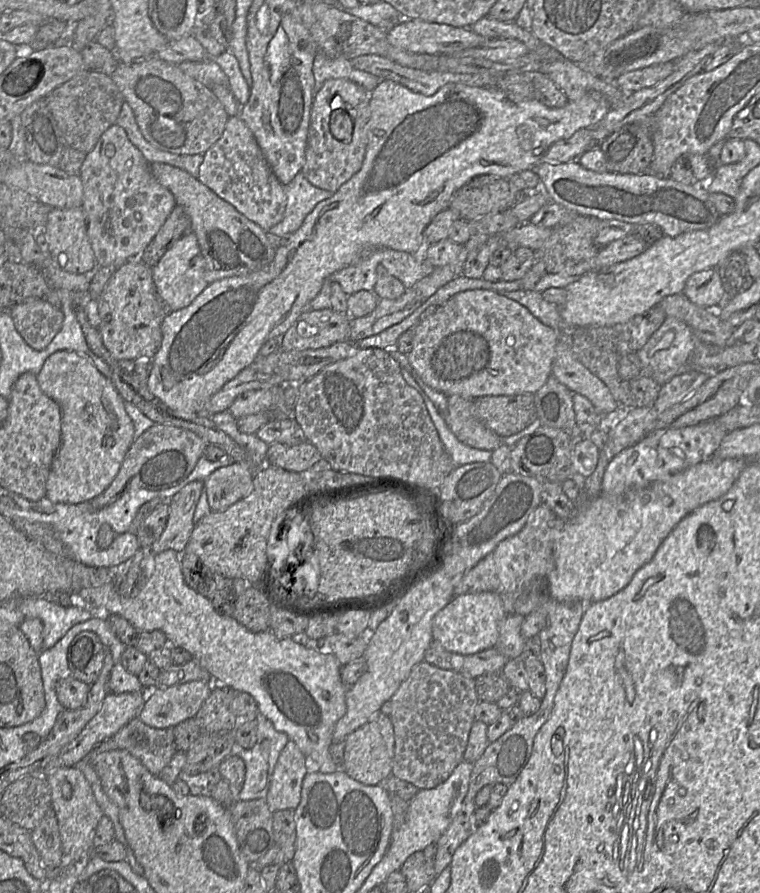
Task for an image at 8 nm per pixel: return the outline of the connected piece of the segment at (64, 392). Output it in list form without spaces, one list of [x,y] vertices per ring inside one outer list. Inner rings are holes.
[[[57,351],[46,359],[37,376],[42,392],[54,400],[61,411],[61,440],[46,481],[46,497],[53,503],[89,502],[107,489],[120,471],[134,439],[134,425],[125,410],[125,401],[95,367],[93,361],[76,351]]]

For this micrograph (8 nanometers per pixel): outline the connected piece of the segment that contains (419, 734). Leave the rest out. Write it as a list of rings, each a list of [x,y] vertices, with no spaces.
[[[422,661],[412,668],[389,701],[395,737],[391,773],[418,789],[436,787],[464,760],[479,703],[475,679]]]

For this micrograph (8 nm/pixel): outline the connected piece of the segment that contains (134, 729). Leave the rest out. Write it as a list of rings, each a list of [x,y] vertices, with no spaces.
[[[138,717],[132,719],[112,737],[99,743],[93,753],[111,750],[125,750],[137,758],[153,775],[158,776],[177,752],[173,728],[156,729],[144,724]]]

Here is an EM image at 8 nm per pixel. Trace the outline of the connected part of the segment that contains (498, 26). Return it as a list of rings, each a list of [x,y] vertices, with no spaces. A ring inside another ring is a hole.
[[[482,17],[469,27],[474,33],[485,38],[516,39],[523,42],[529,52],[536,50],[542,43],[530,29],[519,27],[514,21],[504,22],[490,17]]]

